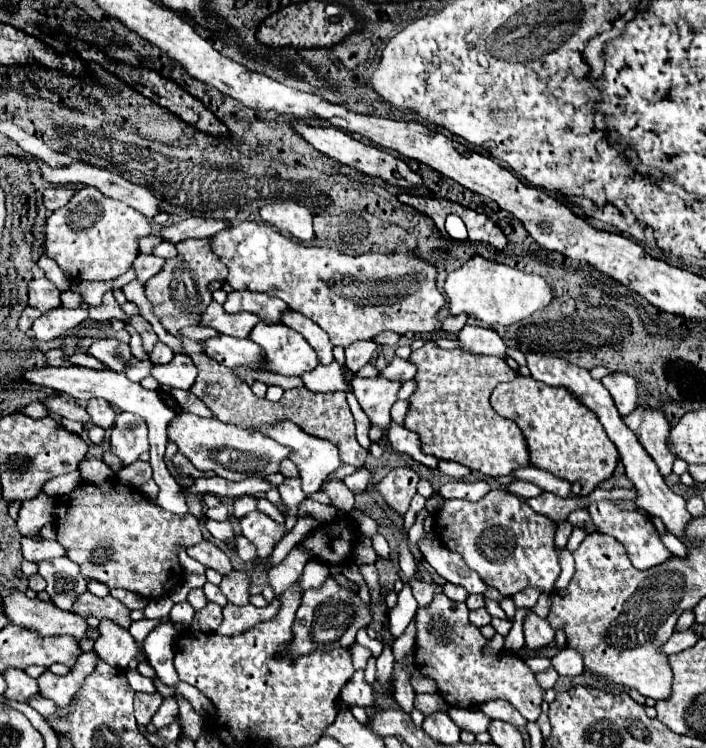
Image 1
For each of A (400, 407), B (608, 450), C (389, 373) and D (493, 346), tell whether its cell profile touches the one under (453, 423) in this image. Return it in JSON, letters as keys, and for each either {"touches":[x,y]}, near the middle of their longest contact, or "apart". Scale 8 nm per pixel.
{"A":{"touches":[406,413]},"B":{"touches":[509,418]},"C":{"touches":[414,366]},"D":{"touches":[469,352]}}

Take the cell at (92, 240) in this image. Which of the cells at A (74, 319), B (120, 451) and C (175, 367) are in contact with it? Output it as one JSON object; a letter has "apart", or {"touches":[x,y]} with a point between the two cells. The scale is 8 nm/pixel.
{"A":"apart","B":"apart","C":"apart"}

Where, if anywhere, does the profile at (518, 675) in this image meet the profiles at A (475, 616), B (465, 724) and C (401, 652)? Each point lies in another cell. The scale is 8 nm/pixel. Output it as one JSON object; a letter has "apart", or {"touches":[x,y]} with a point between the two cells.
{"A":{"touches":[470,621]},"B":{"touches":[462,707]},"C":{"touches":[415,636]}}

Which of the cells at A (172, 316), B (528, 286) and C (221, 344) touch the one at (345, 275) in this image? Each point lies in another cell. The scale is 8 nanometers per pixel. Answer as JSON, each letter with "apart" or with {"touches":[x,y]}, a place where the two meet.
{"A":{"touches":[219,258]},"B":{"touches":[444,297]},"C":"apart"}

